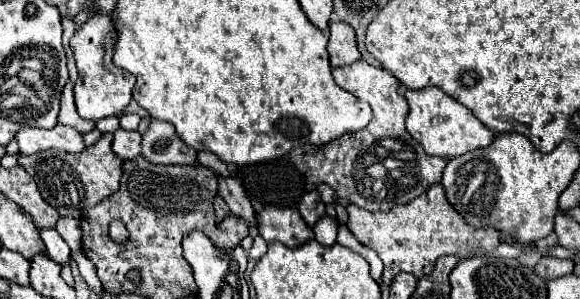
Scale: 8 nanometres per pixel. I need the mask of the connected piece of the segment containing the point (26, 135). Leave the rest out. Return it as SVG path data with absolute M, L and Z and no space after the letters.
M57 123L53 129L21 129L17 135L17 143L23 155L33 155L43 149L63 149L69 153L79 153L85 149L83 135L67 125Z

